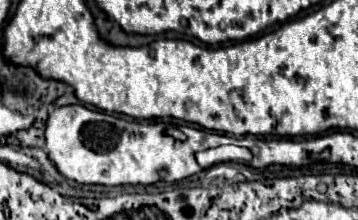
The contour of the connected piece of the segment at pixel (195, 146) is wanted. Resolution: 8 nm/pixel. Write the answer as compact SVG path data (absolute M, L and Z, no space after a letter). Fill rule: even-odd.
M77 103L77 105L67 105L67 107L55 107L49 113L47 119L47 131L45 131L45 139L47 139L47 153L51 157L51 161L57 165L57 169L61 171L61 175L65 175L67 179L73 179L77 183L87 183L87 185L151 185L157 181L179 181L185 177L195 175L195 153L209 149L209 147L217 147L227 143L227 135L219 135L219 133L207 133L189 125L183 125L183 133L187 135L185 141L177 141L169 135L163 133L163 123L159 121L133 121L127 119L125 115L109 115L105 111L95 111L95 109L87 109L85 105Z

